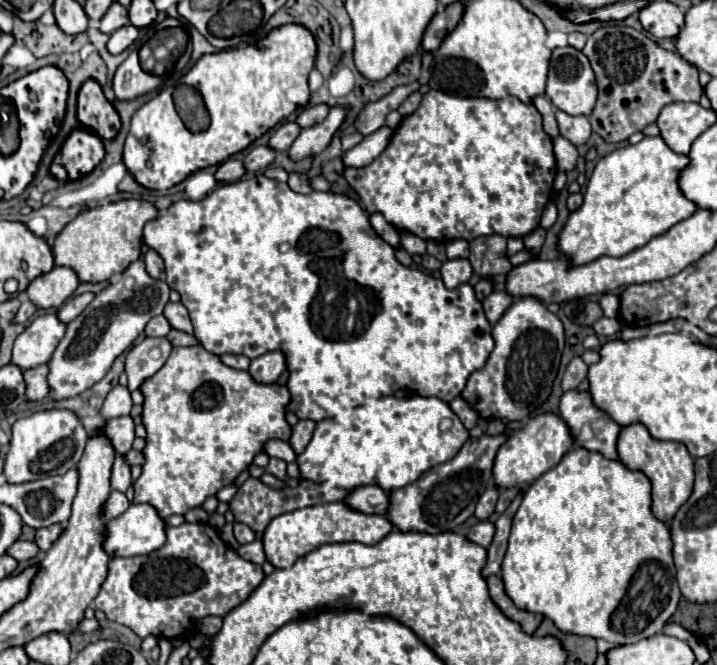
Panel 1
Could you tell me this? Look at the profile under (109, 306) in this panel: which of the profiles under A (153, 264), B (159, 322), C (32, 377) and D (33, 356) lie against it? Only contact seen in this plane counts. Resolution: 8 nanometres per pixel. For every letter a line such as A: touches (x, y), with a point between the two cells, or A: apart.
A: touches (148, 273)
B: touches (148, 321)
C: touches (46, 377)
D: touches (57, 344)

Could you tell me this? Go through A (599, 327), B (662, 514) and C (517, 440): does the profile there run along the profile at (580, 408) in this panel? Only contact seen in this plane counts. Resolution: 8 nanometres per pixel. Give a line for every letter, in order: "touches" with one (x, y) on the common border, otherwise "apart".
A: apart
B: touches (616, 444)
C: touches (567, 427)

